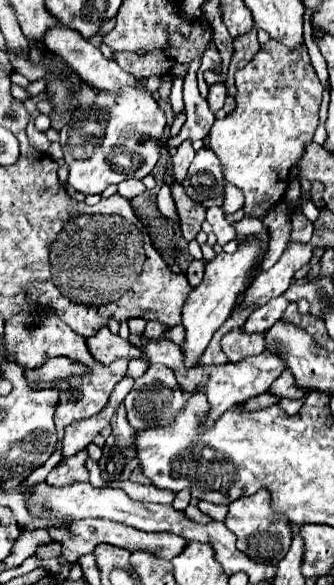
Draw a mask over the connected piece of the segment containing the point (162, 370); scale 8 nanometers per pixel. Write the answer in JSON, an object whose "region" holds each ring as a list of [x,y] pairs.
{"region":[[[151,365],[145,375],[135,379],[133,389],[125,397],[127,407],[127,421],[133,429],[151,429],[151,427],[165,427],[171,425],[177,417],[177,413],[183,409],[185,397],[177,385],[173,369],[165,365]]]}

